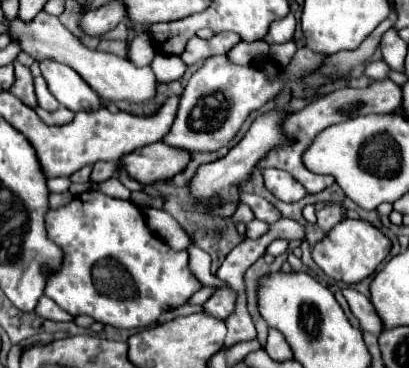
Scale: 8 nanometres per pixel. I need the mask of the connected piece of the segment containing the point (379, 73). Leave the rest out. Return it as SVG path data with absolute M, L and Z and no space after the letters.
M372 61L364 69L364 75L372 79L388 79L388 73L390 73L390 67L384 61Z

